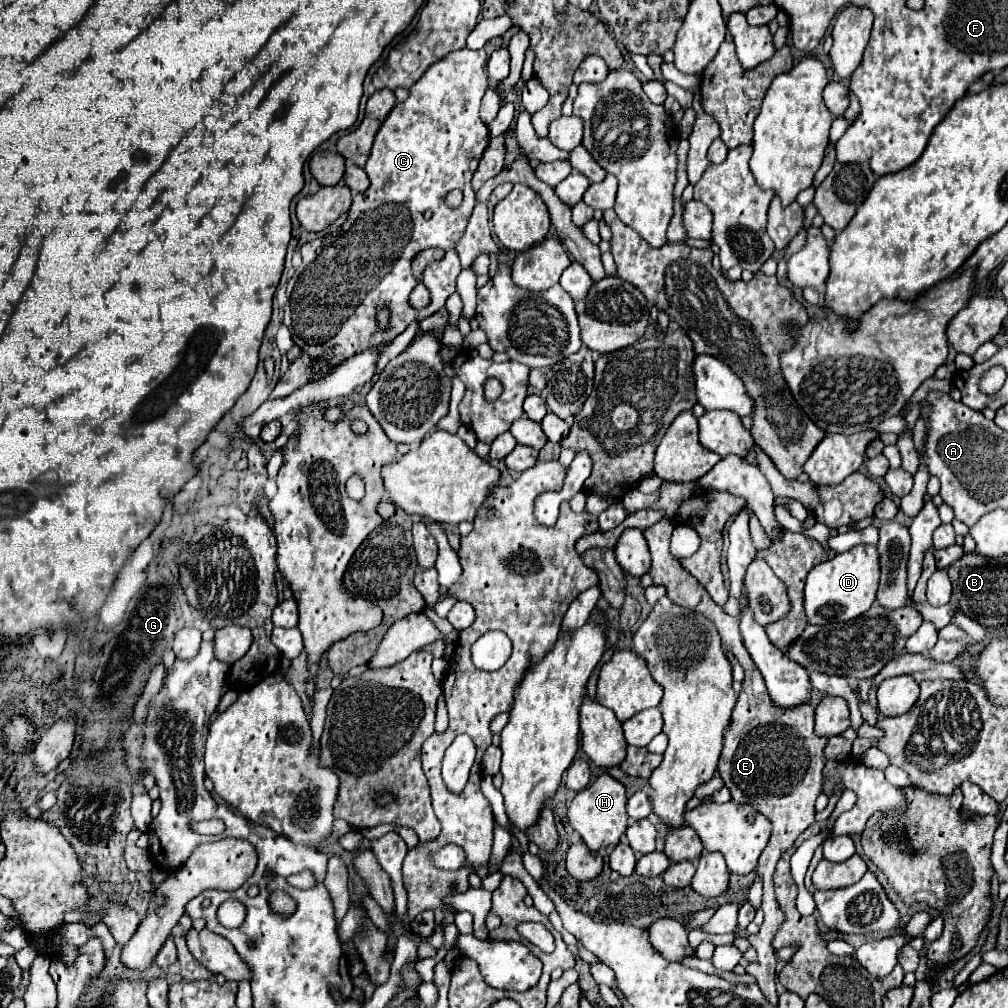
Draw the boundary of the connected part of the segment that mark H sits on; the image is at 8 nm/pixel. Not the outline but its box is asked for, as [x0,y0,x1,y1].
[568,773,628,851]

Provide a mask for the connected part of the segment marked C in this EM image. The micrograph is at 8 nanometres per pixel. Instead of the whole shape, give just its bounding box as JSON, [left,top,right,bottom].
[284,49,490,373]

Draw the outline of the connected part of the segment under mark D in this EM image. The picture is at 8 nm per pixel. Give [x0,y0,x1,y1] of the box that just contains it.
[804,545,878,625]

